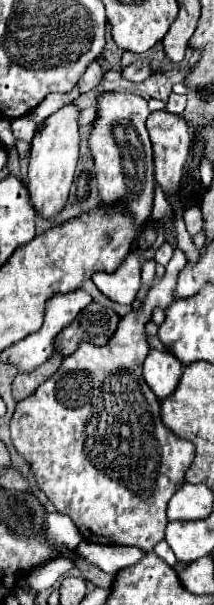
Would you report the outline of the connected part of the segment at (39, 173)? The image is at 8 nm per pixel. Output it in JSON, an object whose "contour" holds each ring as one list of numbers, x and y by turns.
{"contour":[[66,105,54,115,50,115,44,127,32,139,32,153,30,153,30,169,28,169,28,193,30,205,42,219,56,217,68,201,70,185,74,181,74,169,78,161,78,113,80,109,74,105]]}

